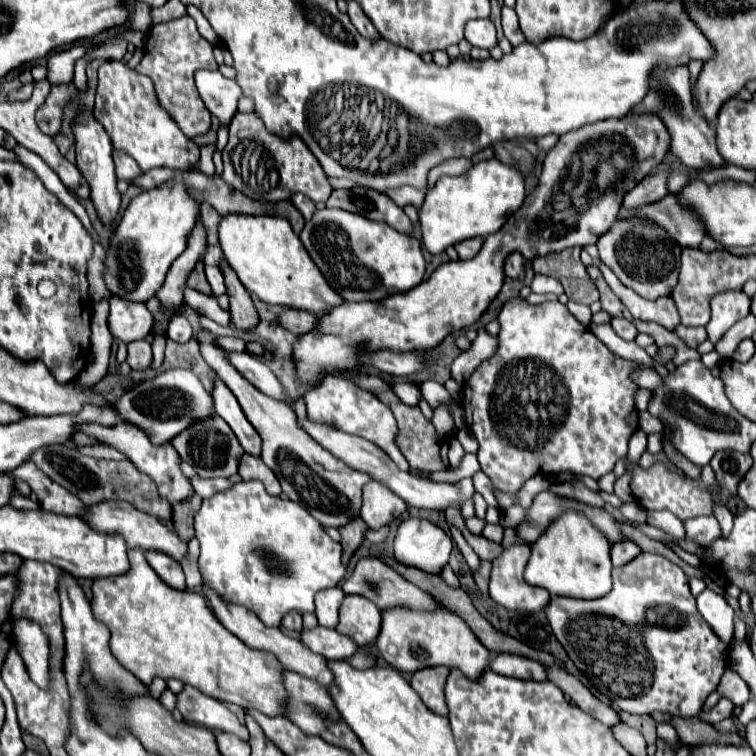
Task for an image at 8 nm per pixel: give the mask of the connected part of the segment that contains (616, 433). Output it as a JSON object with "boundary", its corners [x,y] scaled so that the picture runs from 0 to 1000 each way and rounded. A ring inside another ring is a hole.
{"boundary":[[[689,393],[673,396],[657,422],[663,430],[660,462],[615,504],[610,525],[615,562],[634,589],[631,606],[636,622],[649,634],[652,644],[681,655],[710,626],[753,623],[792,634],[811,623],[813,612],[829,602],[832,578],[845,565],[845,544],[840,538],[845,512],[835,501],[845,483],[837,485],[835,478],[808,467],[739,398],[702,403]]]}

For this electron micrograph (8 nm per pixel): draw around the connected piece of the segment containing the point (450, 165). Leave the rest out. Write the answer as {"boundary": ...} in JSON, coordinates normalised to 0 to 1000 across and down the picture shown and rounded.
{"boundary":[[[594,210],[594,213],[589,213],[589,216],[583,216],[583,218],[578,218],[570,229],[567,229],[567,250],[573,247],[573,242],[583,234],[583,231],[612,231],[615,226],[620,226],[623,224],[623,213],[620,210]]]}

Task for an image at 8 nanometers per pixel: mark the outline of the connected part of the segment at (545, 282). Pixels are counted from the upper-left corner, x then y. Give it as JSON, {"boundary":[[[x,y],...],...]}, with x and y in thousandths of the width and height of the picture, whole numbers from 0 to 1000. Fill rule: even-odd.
{"boundary":[[[708,364],[705,374],[702,374],[702,385],[705,388],[734,388],[734,390],[742,390],[745,380],[729,364]]]}

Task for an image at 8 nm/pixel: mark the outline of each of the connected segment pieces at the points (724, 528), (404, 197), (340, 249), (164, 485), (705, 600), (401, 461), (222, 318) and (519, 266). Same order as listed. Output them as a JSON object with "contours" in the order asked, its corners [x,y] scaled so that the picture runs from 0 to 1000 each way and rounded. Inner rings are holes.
{"contours":[[[[947,668],[944,671],[944,683],[952,692],[954,709],[963,709],[970,698],[971,681],[960,671]]],[[[530,247],[530,250],[520,250],[520,253],[512,253],[512,258],[528,269],[528,274],[536,274],[536,271],[546,271],[546,274],[554,274],[554,266],[560,266],[565,253],[554,253],[549,247]]],[[[454,276],[417,279],[398,306],[398,319],[430,369],[456,398],[504,398],[522,388],[536,388],[560,372],[562,343],[557,319]]],[[[112,560],[112,562],[102,562],[102,570],[123,575],[131,586],[152,591],[157,599],[163,599],[187,626],[197,628],[208,647],[213,649],[213,657],[224,660],[224,665],[239,665],[239,660],[253,660],[258,655],[253,636],[242,628],[239,623],[239,607],[234,602],[234,597],[229,597],[226,586],[218,586],[213,591],[202,589],[197,575],[189,575],[189,570],[184,565],[176,565],[176,560],[152,560],[149,565],[134,565],[131,560]]],[[[933,779],[922,790],[925,811],[933,816],[943,837],[959,851],[967,853],[970,848],[970,806],[962,798],[962,792],[940,779]]],[[[433,496],[427,507],[401,522],[403,536],[406,536],[406,549],[414,554],[414,560],[435,560],[438,565],[446,565],[448,570],[464,573],[483,578],[493,586],[499,586],[530,623],[538,623],[538,610],[530,602],[522,578],[525,578],[525,560],[520,554],[520,546],[515,538],[509,538],[493,520],[472,512],[462,499],[446,499],[446,496]]],[[[245,382],[245,403],[253,406],[255,411],[261,411],[263,417],[271,417],[276,422],[282,422],[284,427],[300,433],[303,430],[303,411],[295,411],[290,403],[287,403],[287,396],[279,393],[279,390],[269,390],[263,385],[255,385],[255,382]]],[[[684,332],[684,335],[676,335],[671,343],[668,343],[668,364],[671,366],[679,366],[679,369],[692,369],[692,337]]]]}

